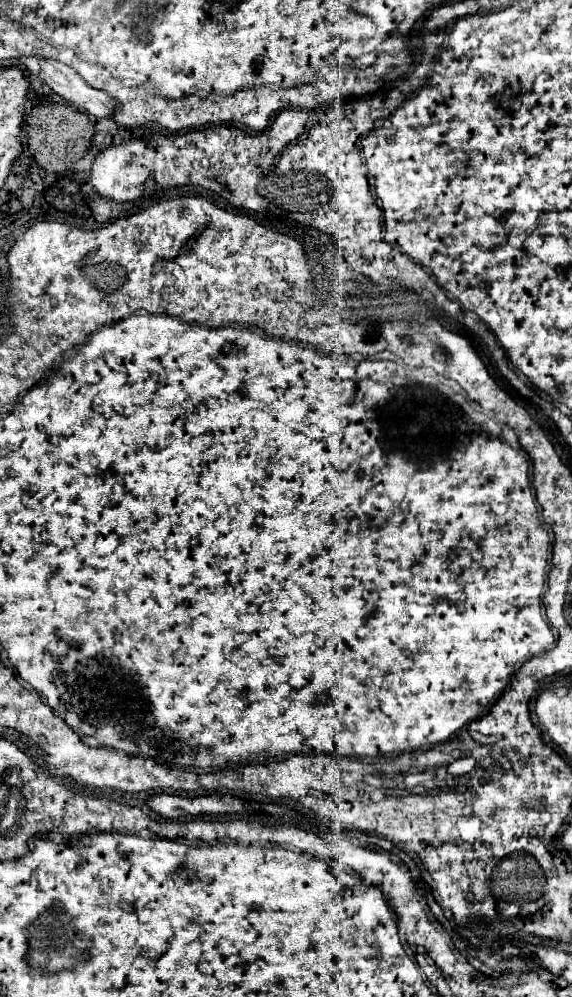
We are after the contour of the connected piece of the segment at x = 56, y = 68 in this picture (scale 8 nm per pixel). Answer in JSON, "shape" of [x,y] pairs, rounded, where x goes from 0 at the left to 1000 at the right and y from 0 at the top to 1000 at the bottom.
{"shape":[[[79,60],[75,82],[82,82],[96,94],[103,94],[117,102],[131,104],[135,108],[152,110],[166,118],[180,118],[180,116],[191,118],[198,108],[201,108],[201,102],[184,92],[159,88],[117,64],[107,64],[96,60],[86,60],[86,62]]]}

